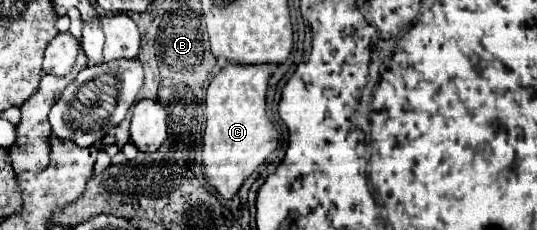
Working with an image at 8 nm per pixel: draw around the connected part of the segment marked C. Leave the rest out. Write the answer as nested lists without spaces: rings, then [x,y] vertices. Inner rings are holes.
[[[228,63],[210,81],[206,89],[206,129],[204,129],[204,153],[202,153],[204,177],[226,199],[232,199],[238,193],[244,179],[250,177],[278,145],[278,133],[266,115],[266,89],[268,89],[270,71],[272,71],[270,63],[260,63],[260,65]]]

